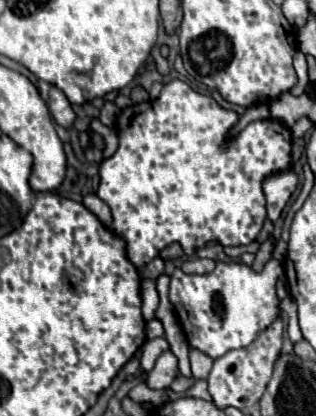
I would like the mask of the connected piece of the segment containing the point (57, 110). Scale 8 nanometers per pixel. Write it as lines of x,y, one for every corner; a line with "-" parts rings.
50,85
50,91
48,91
48,107
50,107
50,113
52,113
52,117
54,117
54,121
58,125
62,125
62,127
70,127
72,125
76,115
74,115
74,111
70,107
70,101
54,85

